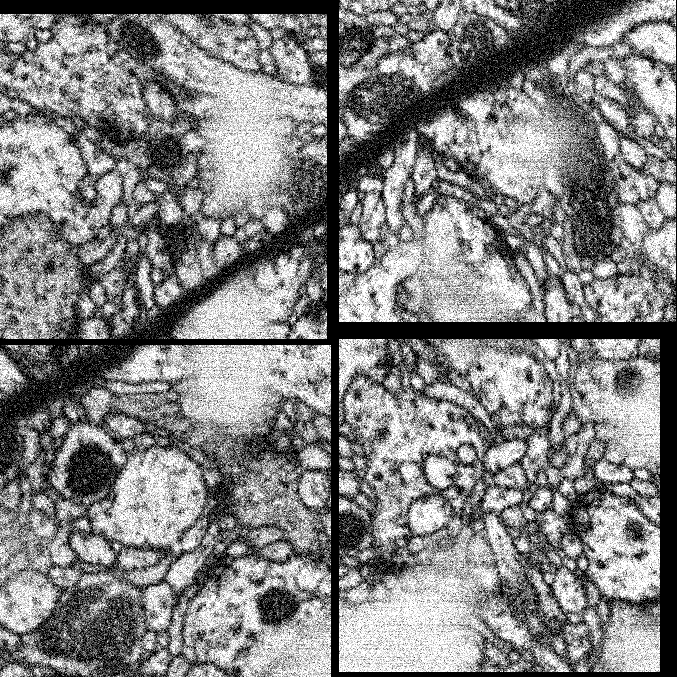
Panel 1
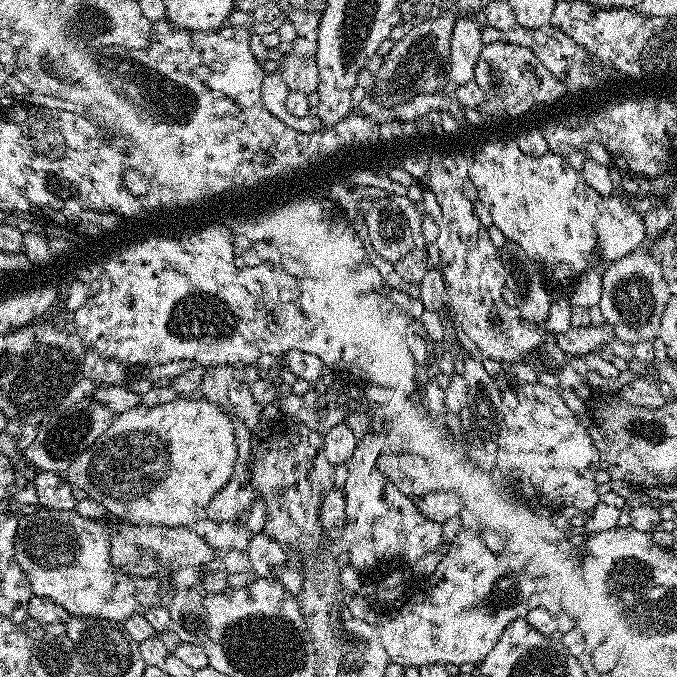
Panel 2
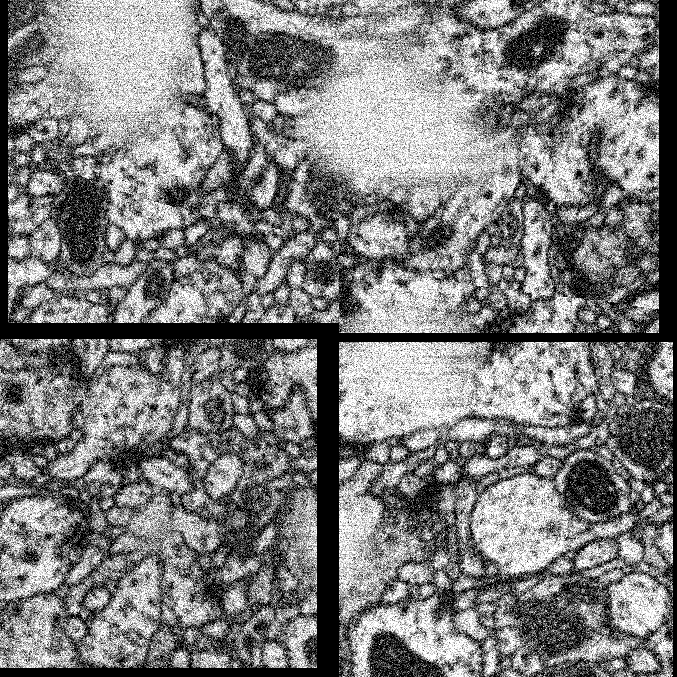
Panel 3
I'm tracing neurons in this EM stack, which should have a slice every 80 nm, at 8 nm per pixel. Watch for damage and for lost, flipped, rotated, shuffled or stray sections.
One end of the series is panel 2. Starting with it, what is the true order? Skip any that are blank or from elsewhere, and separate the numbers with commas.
2, 3, 1

